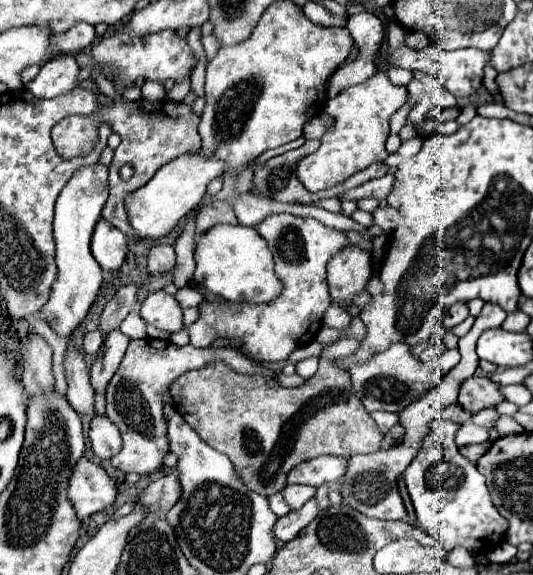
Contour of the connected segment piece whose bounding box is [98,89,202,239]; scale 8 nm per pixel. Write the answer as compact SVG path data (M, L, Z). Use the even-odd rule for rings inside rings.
M116 89L116 93L120 95L120 99L112 99L110 105L100 105L98 107L98 115L102 117L102 121L108 123L112 127L112 131L122 137L122 143L118 145L114 161L110 165L110 177L108 177L110 195L108 195L108 201L106 201L104 209L102 209L102 219L106 219L110 225L114 225L124 235L128 235L128 239L134 239L136 231L128 221L124 199L130 193L134 193L136 189L140 189L142 185L146 185L152 179L152 175L162 165L166 165L170 159L200 149L200 145L202 145L202 139L198 135L200 117L186 103L174 103L174 101L152 103L152 101L148 101L144 97L138 99L138 101L126 101L122 97L124 89L122 91ZM128 105L132 105L132 111L130 111ZM132 137L138 137L136 143L134 143ZM124 163L130 163L134 167L134 175L128 181L122 181L120 175L118 175L118 169Z

